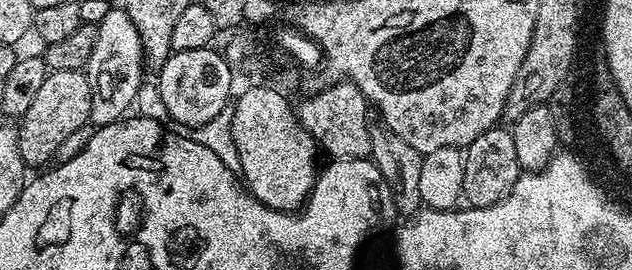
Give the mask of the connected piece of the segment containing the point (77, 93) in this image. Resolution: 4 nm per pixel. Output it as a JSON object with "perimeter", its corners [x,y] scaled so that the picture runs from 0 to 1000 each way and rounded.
{"perimeter":[[[130,259],[116,267],[79,263],[73,281],[52,385],[46,407],[28,441],[30,559],[33,593],[40,593],[44,622],[73,619],[81,581],[144,448],[144,344],[141,296]]]}

